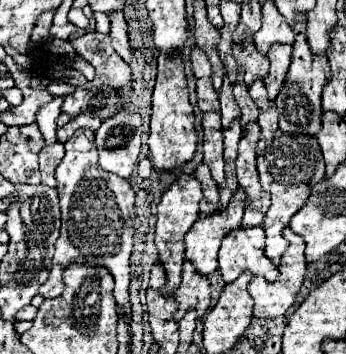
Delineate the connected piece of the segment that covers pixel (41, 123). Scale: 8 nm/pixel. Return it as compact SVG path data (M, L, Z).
M54 97L48 105L44 105L40 109L40 113L36 115L36 125L40 127L46 143L56 141L56 119L60 115L60 105L62 105L62 97Z

